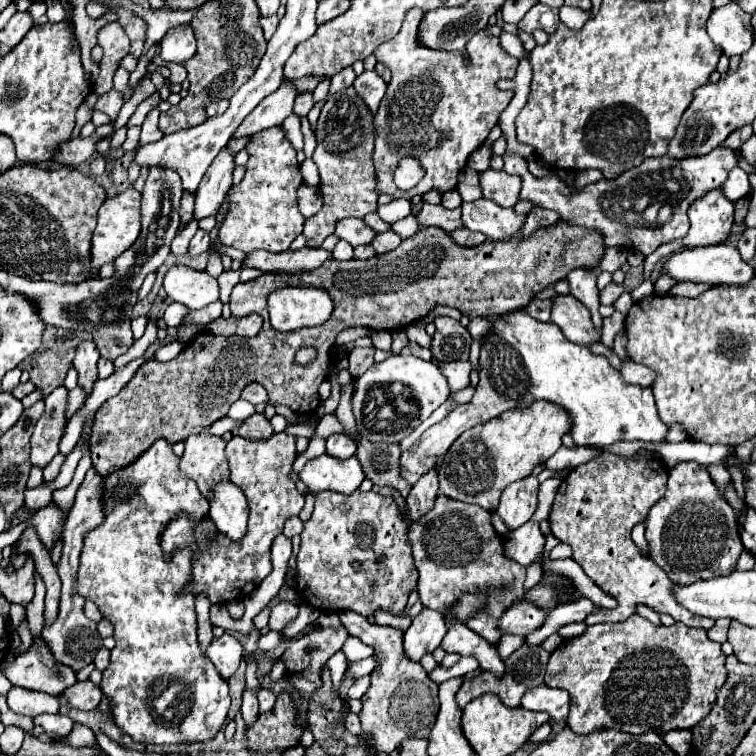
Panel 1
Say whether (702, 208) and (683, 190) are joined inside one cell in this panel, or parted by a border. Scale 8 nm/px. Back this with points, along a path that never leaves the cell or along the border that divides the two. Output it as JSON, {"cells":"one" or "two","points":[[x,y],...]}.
{"cells":"two","points":[[646,256],[651,255],[659,247],[670,241],[684,239],[690,229],[688,210],[693,201],[704,197],[709,191],[721,188]]}

